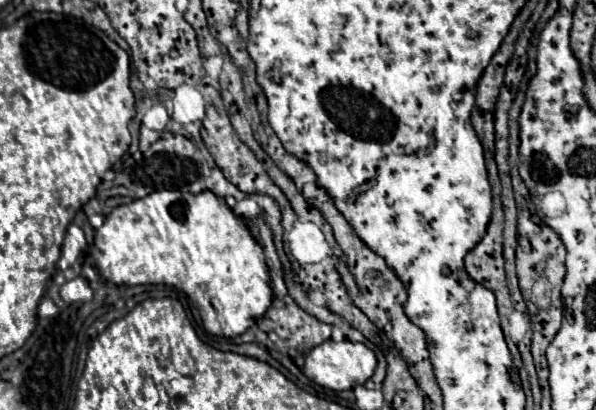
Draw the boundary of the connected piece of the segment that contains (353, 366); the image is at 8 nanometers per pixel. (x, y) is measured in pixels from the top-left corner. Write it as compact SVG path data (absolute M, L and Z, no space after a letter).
M324 341L316 345L312 351L306 353L304 357L304 375L314 381L320 387L332 389L332 391L344 391L344 389L354 389L356 385L364 385L376 369L376 355L362 343L352 343L352 341Z

